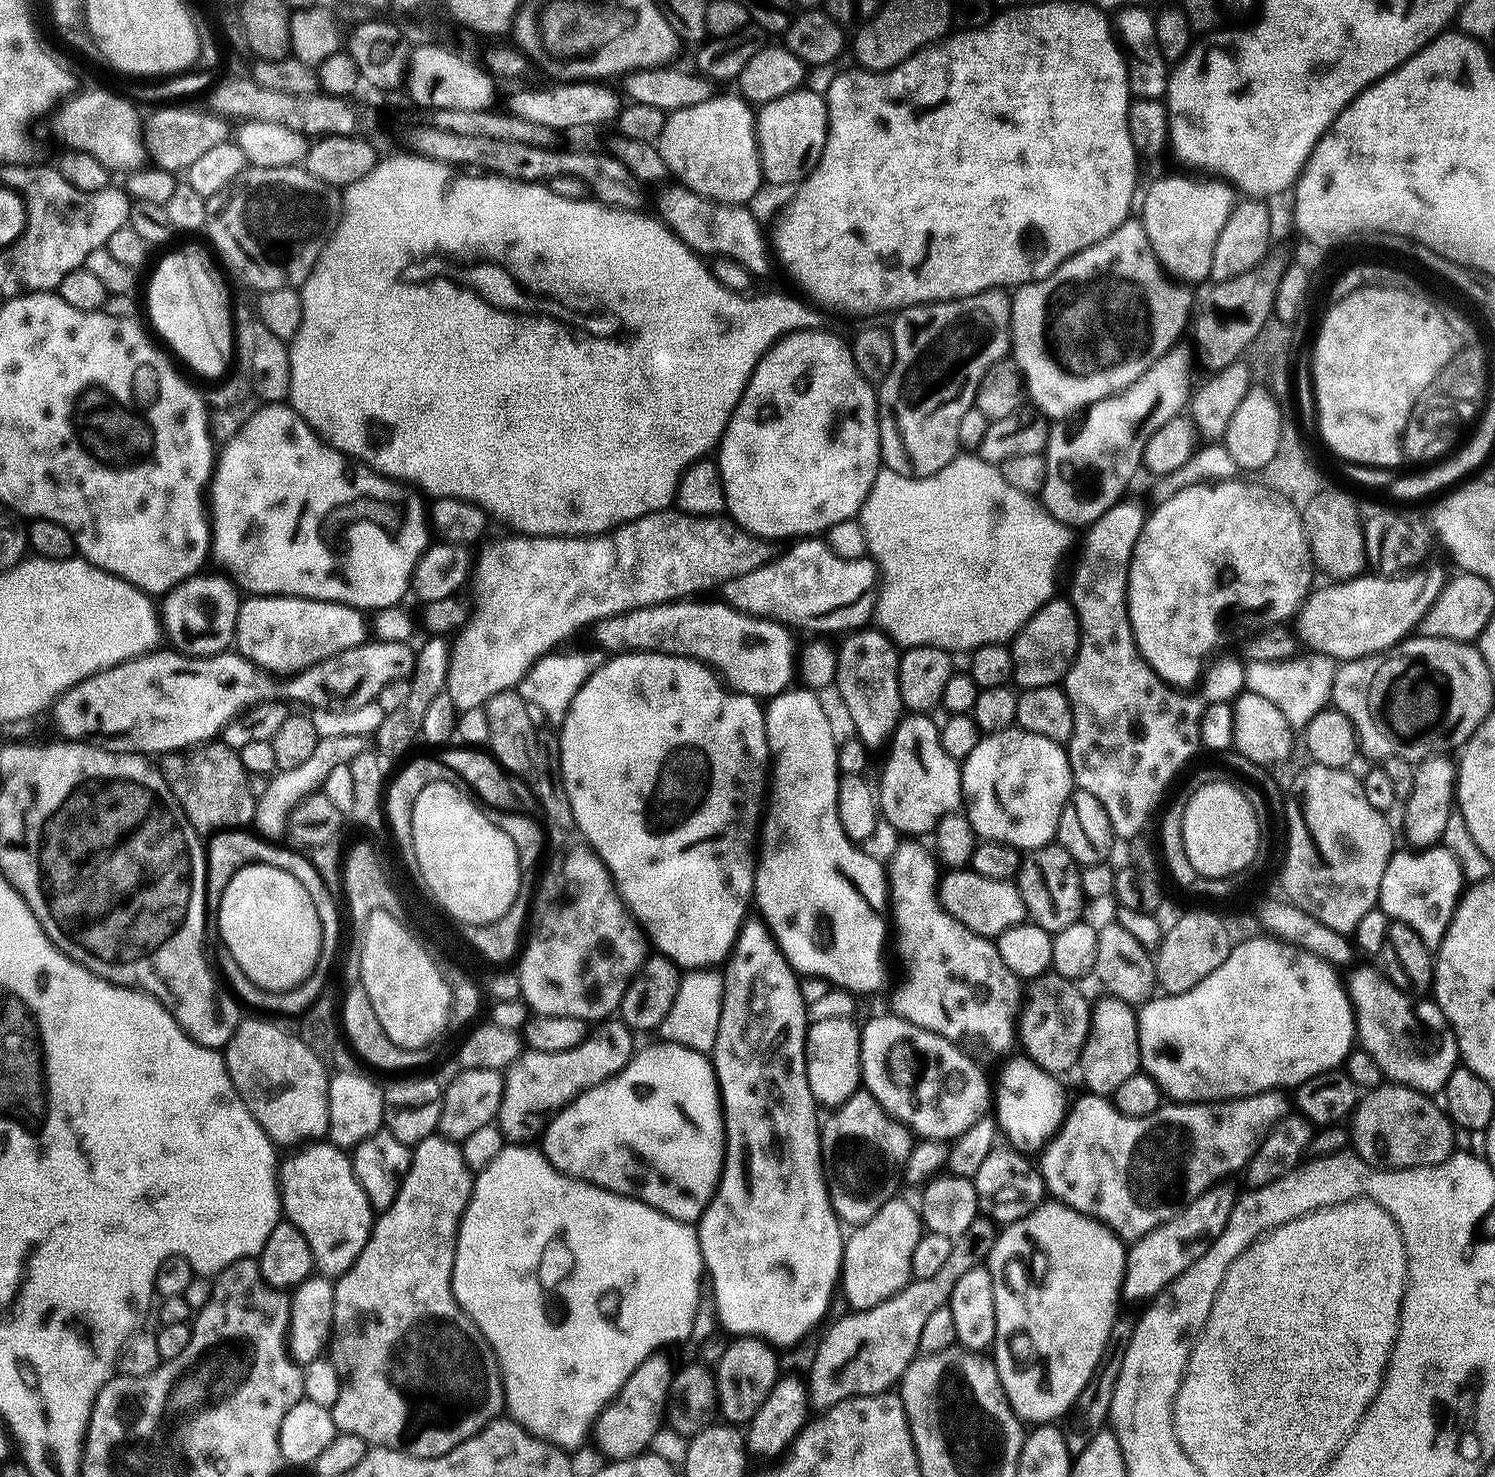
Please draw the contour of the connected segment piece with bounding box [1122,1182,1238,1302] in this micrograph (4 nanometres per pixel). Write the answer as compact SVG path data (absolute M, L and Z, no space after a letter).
M1217 1182L1198 1198L1194 1198L1194 1202L1190 1202L1166 1222L1146 1233L1141 1240L1131 1241L1124 1258L1123 1299L1151 1301L1170 1281L1178 1278L1182 1270L1202 1258L1214 1238L1222 1234L1230 1218L1230 1210L1236 1205L1237 1195L1237 1189L1232 1189L1228 1182Z

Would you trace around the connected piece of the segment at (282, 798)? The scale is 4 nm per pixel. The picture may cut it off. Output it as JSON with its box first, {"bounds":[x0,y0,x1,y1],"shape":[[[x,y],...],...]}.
{"bounds":[254,734,366,838],"shape":[[[341,734],[333,737],[319,737],[316,742],[316,754],[310,758],[306,758],[306,762],[302,762],[302,766],[294,766],[294,770],[286,770],[285,772],[277,771],[263,785],[262,790],[267,792],[268,796],[261,791],[259,797],[263,798],[264,804],[258,800],[256,802],[256,811],[260,813],[260,819],[254,822],[258,829],[259,835],[264,838],[280,838],[280,836],[289,831],[292,812],[300,805],[307,796],[313,792],[321,791],[322,785],[326,782],[326,777],[330,775],[330,770],[334,770],[334,766],[346,764],[356,755],[364,751],[366,748],[366,740],[363,736],[355,736],[354,734]]]}

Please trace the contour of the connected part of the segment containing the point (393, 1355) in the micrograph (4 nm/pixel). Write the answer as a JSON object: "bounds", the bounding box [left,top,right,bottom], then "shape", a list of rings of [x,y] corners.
{"bounds":[330,1134,506,1458],"shape":[[[439,1134],[422,1138],[422,1142],[414,1145],[412,1161],[406,1170],[404,1181],[394,1202],[375,1217],[370,1238],[366,1242],[366,1246],[362,1246],[362,1254],[358,1254],[356,1261],[335,1281],[333,1290],[330,1358],[340,1375],[340,1389],[338,1390],[338,1402],[334,1402],[331,1409],[337,1433],[358,1434],[358,1438],[367,1440],[369,1445],[397,1448],[399,1452],[405,1452],[418,1458],[434,1458],[454,1450],[454,1446],[458,1446],[469,1440],[474,1434],[478,1434],[490,1421],[497,1419],[506,1408],[504,1383],[500,1377],[500,1367],[494,1350],[490,1346],[490,1342],[486,1342],[482,1330],[478,1330],[476,1323],[462,1310],[462,1306],[454,1298],[452,1289],[456,1236],[460,1232],[460,1219],[464,1217],[464,1212],[472,1197],[474,1183],[474,1172],[468,1169],[468,1160],[460,1148],[463,1147],[457,1141],[447,1140],[446,1137]]]}

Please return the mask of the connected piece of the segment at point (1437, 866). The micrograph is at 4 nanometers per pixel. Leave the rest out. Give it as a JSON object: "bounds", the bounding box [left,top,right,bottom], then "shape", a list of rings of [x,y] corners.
{"bounds":[1378,846,1466,950],"shape":[[[1433,846],[1407,851],[1393,851],[1389,858],[1386,874],[1382,874],[1378,906],[1388,915],[1389,921],[1397,920],[1410,926],[1428,948],[1435,950],[1450,926],[1466,881],[1460,863],[1448,848]]]}

